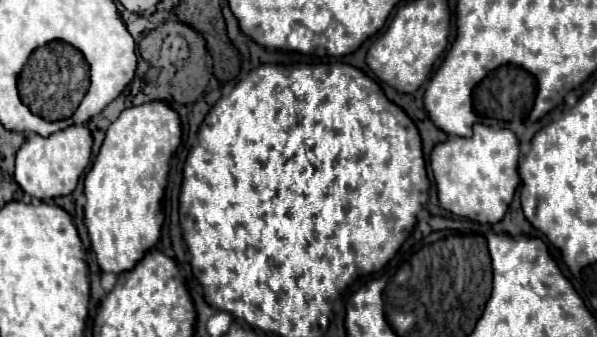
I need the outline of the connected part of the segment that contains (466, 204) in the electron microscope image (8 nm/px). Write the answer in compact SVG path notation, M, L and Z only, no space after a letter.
M476 123L472 137L448 137L444 143L438 143L430 155L440 205L458 217L468 217L478 223L498 223L504 217L508 205L512 203L516 187L520 185L518 159L520 159L520 143L510 129L494 129Z

